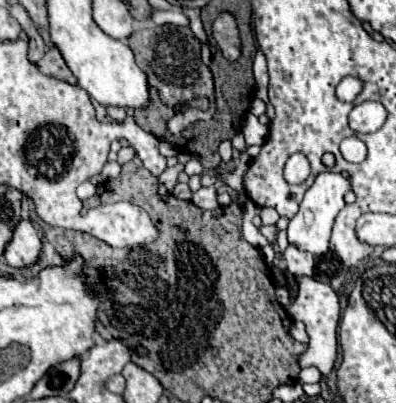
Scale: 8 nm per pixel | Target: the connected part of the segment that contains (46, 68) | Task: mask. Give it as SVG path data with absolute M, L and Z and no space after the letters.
M51 48L49 52L45 52L45 56L37 62L37 68L43 74L53 76L53 78L59 78L59 80L65 80L69 84L75 84L77 82L77 78L71 74L71 70L67 68L67 64L63 62L63 56L55 48Z

